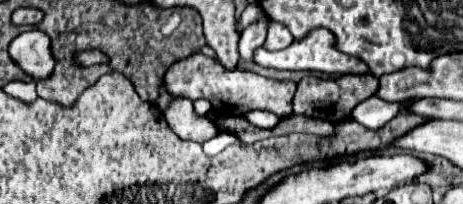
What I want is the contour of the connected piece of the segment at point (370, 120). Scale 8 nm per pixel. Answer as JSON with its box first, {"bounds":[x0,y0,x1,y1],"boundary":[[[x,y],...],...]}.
{"bounds":[352,96,400,128],"boundary":[[[370,96],[358,108],[352,110],[352,118],[366,128],[380,128],[380,124],[384,124],[386,120],[392,120],[392,116],[396,116],[398,110],[400,110],[400,104],[384,102],[378,96]]]}

